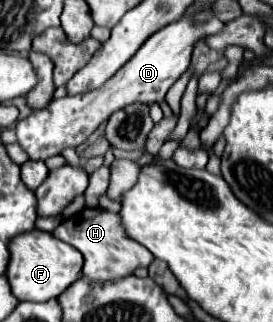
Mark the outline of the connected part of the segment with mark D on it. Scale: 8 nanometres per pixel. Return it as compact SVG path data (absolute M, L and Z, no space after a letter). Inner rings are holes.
M182 17L176 23L166 25L156 31L152 37L144 41L144 45L136 51L136 55L114 73L100 89L88 91L84 95L66 95L62 99L54 99L46 109L30 113L26 119L16 123L16 135L22 149L30 155L30 159L42 159L60 155L68 147L82 145L88 135L92 135L100 123L104 123L114 111L130 103L160 103L166 91L178 81L178 77L188 69L194 43L204 35L214 35L222 31L224 23L218 19L210 19L204 25L194 25L192 17Z

